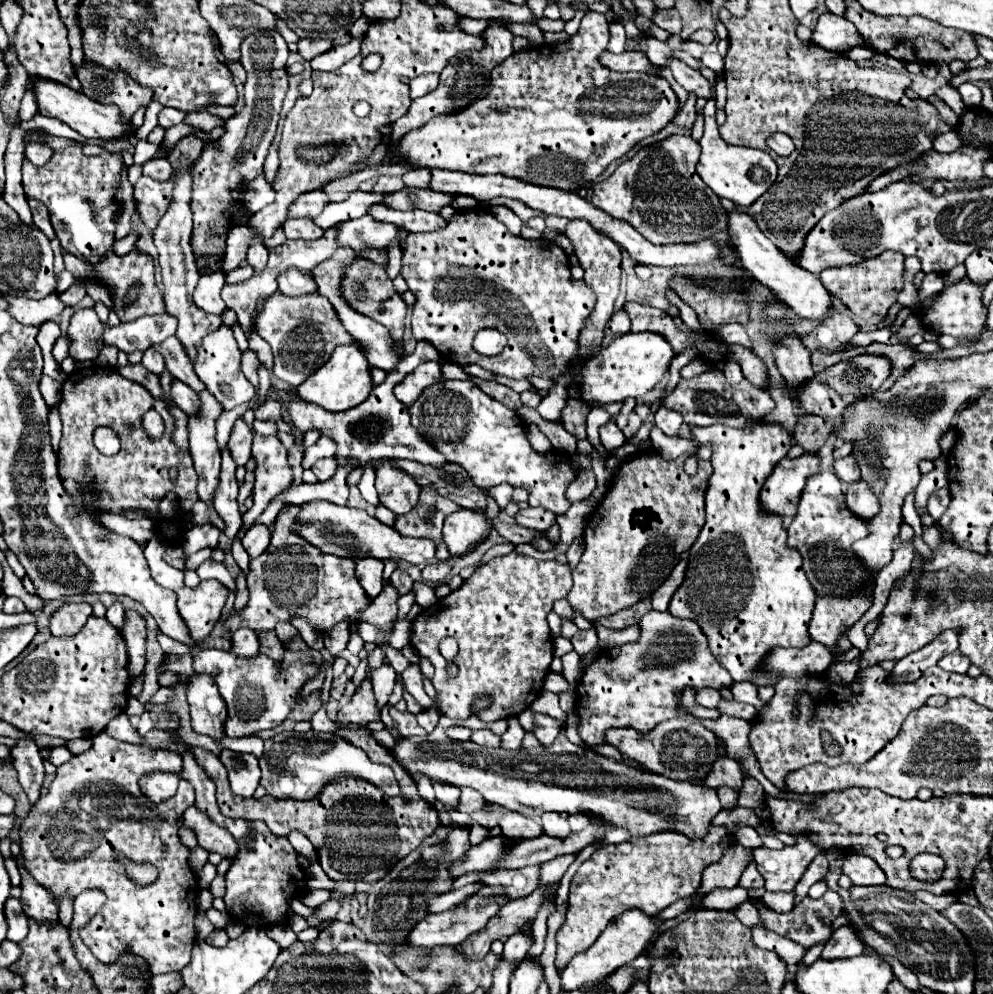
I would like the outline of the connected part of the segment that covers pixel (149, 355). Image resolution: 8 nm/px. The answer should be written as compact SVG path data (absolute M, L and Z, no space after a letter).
M147 350L145 354L143 354L143 360L141 360L141 364L149 370L149 372L153 372L153 374L161 374L163 370L165 370L165 362L163 362L163 356L159 354L159 352L155 352L155 350Z

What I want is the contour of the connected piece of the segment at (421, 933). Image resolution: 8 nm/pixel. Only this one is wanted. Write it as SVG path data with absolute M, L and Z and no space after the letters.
M483 886L477 894L469 896L467 902L457 904L445 912L439 914L429 914L425 920L421 920L409 934L409 944L413 946L423 946L423 948L433 948L433 946L459 946L467 936L479 932L481 928L487 926L487 922L503 908L503 904L509 902L509 896L505 894L503 886Z

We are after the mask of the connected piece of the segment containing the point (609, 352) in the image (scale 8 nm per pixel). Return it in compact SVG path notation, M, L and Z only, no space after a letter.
M627 332L615 338L595 358L585 362L581 370L583 400L587 402L623 402L629 396L639 398L647 394L651 388L655 388L655 384L669 370L673 356L675 352L663 336L655 332L643 332L643 334Z

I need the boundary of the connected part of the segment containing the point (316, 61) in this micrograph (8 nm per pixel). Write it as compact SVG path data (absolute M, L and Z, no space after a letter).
M353 38L345 46L333 46L325 54L313 58L311 68L313 70L335 70L337 66L341 66L347 60L351 60L353 56L359 56L359 52L361 52L359 46L361 46L361 38Z

